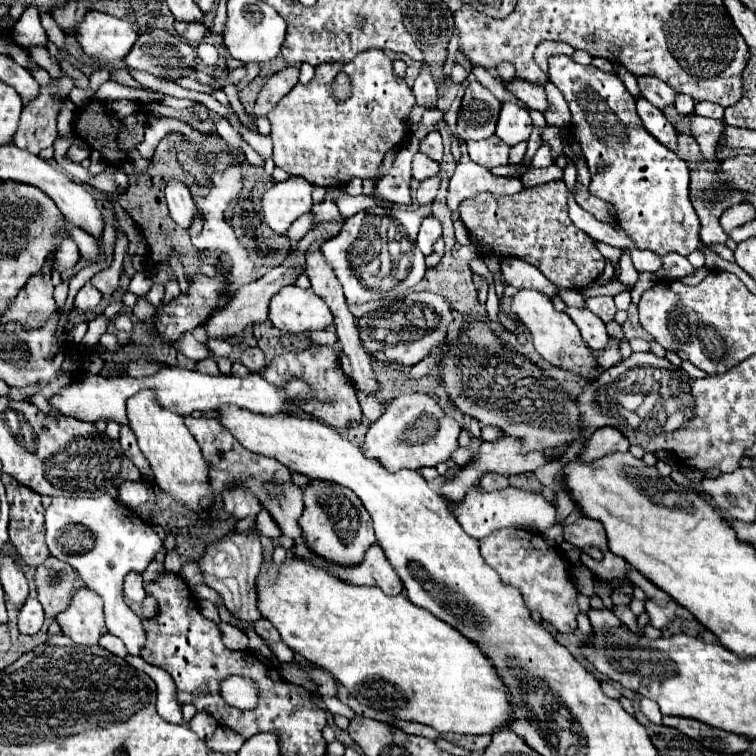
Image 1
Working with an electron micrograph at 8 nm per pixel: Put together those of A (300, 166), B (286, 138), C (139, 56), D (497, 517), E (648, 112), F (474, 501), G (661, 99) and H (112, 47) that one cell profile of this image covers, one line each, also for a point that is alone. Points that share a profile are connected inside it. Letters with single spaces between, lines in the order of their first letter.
A B
C
D F
E
G
H

